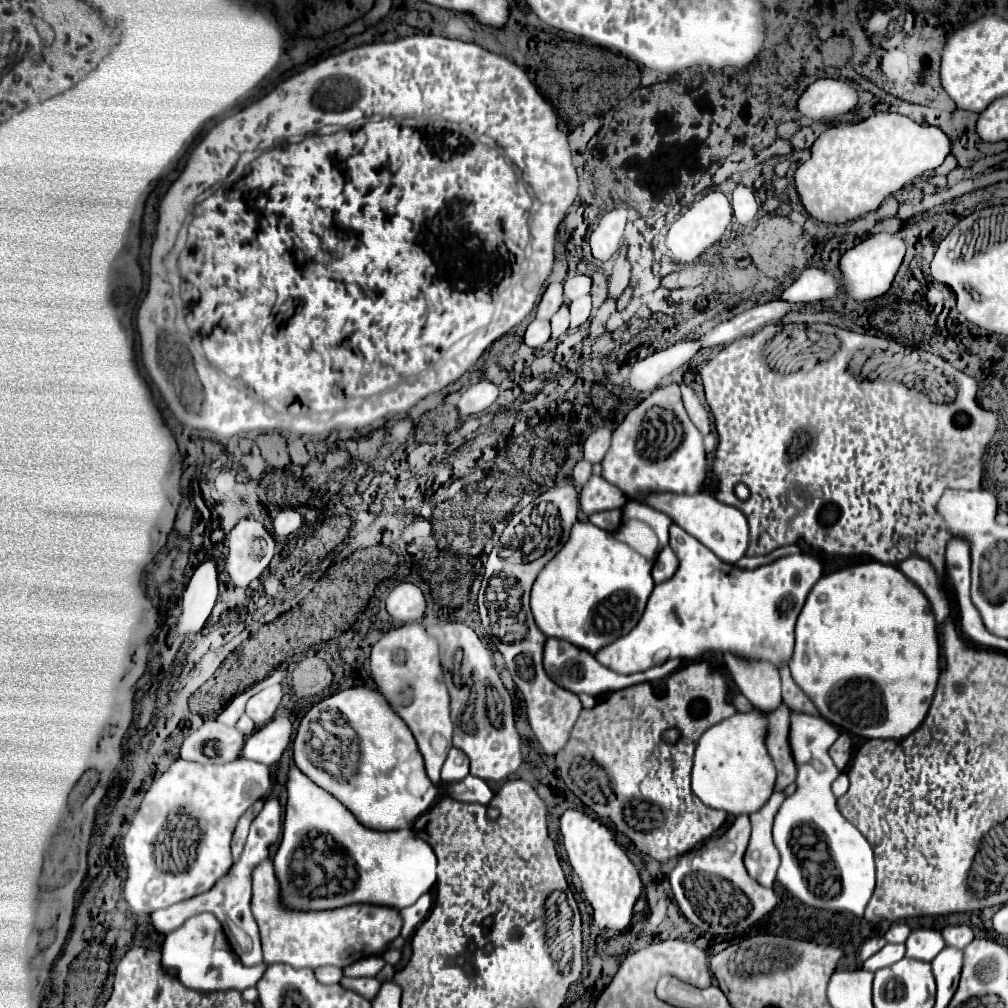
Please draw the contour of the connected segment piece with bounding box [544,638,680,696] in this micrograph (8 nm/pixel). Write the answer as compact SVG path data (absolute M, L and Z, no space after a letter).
M548 638L546 640L546 646L544 646L544 670L548 672L548 676L562 688L574 692L574 694L590 694L590 696L606 696L610 692L616 692L616 690L622 690L622 688L628 688L628 686L634 686L634 684L640 684L640 682L652 682L652 680L660 680L668 674L672 674L676 668L680 666L680 660L668 660L664 662L662 666L654 666L646 672L638 672L638 674L630 674L630 676L624 676L624 674L618 674L614 670L608 670L604 668L590 652L582 650L582 648L576 648L564 640L556 640L556 638Z

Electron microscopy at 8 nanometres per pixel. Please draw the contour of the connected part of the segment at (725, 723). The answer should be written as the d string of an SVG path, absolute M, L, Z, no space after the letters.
M754 706L750 712L736 712L702 734L694 752L692 792L706 806L742 816L758 812L768 802L776 786L776 766L764 748L764 732L768 732L766 712Z

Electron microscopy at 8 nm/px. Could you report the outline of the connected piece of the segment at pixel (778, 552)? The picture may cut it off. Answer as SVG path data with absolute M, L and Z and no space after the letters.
M782 546L782 548L776 548L774 552L770 554L764 554L764 556L744 556L738 560L738 568L748 568L748 570L754 570L758 566L764 566L764 564L770 564L782 556L788 556L788 554L794 554L794 552L800 552L798 546Z

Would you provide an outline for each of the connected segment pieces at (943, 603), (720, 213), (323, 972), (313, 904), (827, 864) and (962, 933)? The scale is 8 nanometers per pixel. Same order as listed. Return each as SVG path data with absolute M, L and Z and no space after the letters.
M912 556L912 558L904 560L904 564L898 564L898 570L900 570L902 574L906 574L908 580L912 580L914 584L918 584L918 588L924 592L924 596L926 596L926 598L930 600L930 604L932 604L936 622L942 624L944 618L950 614L950 604L948 604L948 600L946 600L944 590L942 590L940 584L938 584L938 578L936 578L934 568L932 568L928 562L924 562L922 558Z
M710 192L698 202L694 202L678 220L672 222L670 230L666 232L666 246L670 250L670 258L680 266L696 264L696 260L706 254L708 248L720 242L724 232L732 222L732 206L730 200L722 192Z
M322 966L322 968L316 968L316 978L322 984L340 984L340 980L344 978L344 974L342 974L342 968Z
M296 764L288 770L286 780L286 816L284 816L284 832L278 852L274 856L274 864L278 866L282 898L292 908L312 908L312 910L326 910L338 908L356 902L368 904L382 904L392 908L406 908L414 904L424 892L428 892L436 882L436 854L432 848L418 838L412 830L390 830L380 832L362 826L356 816L340 804L330 792L324 792L318 784L314 784Z
M808 714L792 716L790 746L798 766L798 778L796 792L784 800L774 820L774 844L782 858L776 880L784 890L788 890L796 900L804 902L806 906L862 916L874 890L874 854L868 840L840 814L836 806L836 796L832 794L832 782L840 776L840 770L828 756L828 748L838 740L838 736L840 732L836 730L836 726L824 718Z
M946 926L946 928L942 928L942 938L944 938L946 946L964 948L964 946L968 946L968 942L974 940L974 932L970 926Z

